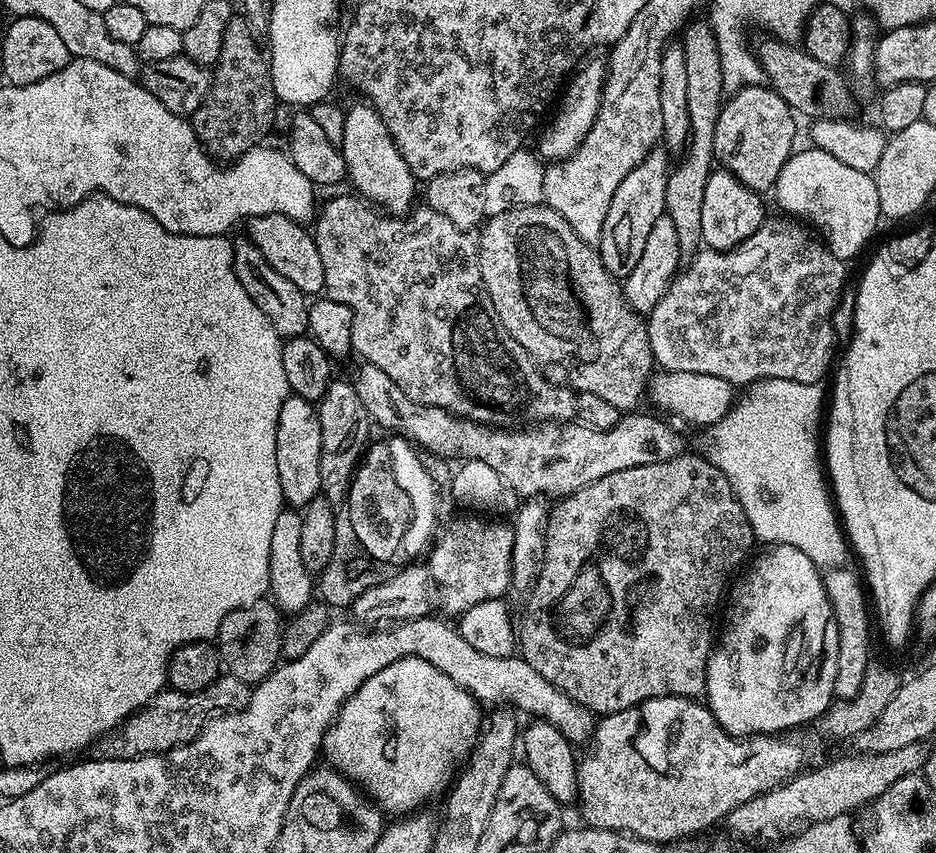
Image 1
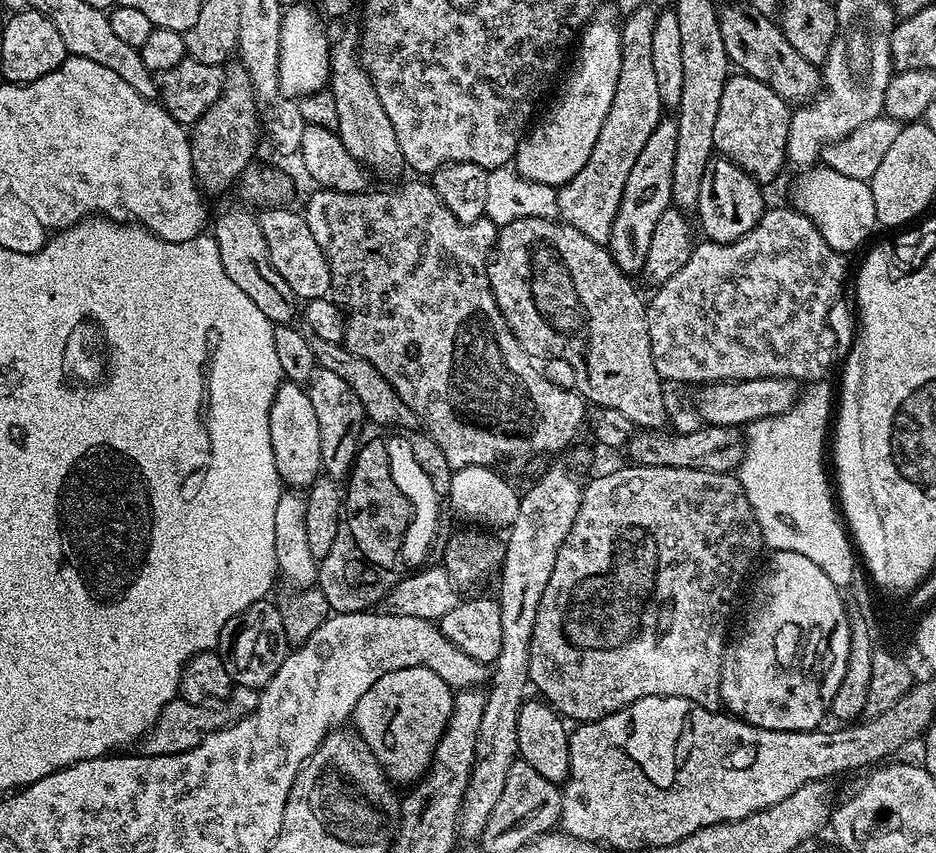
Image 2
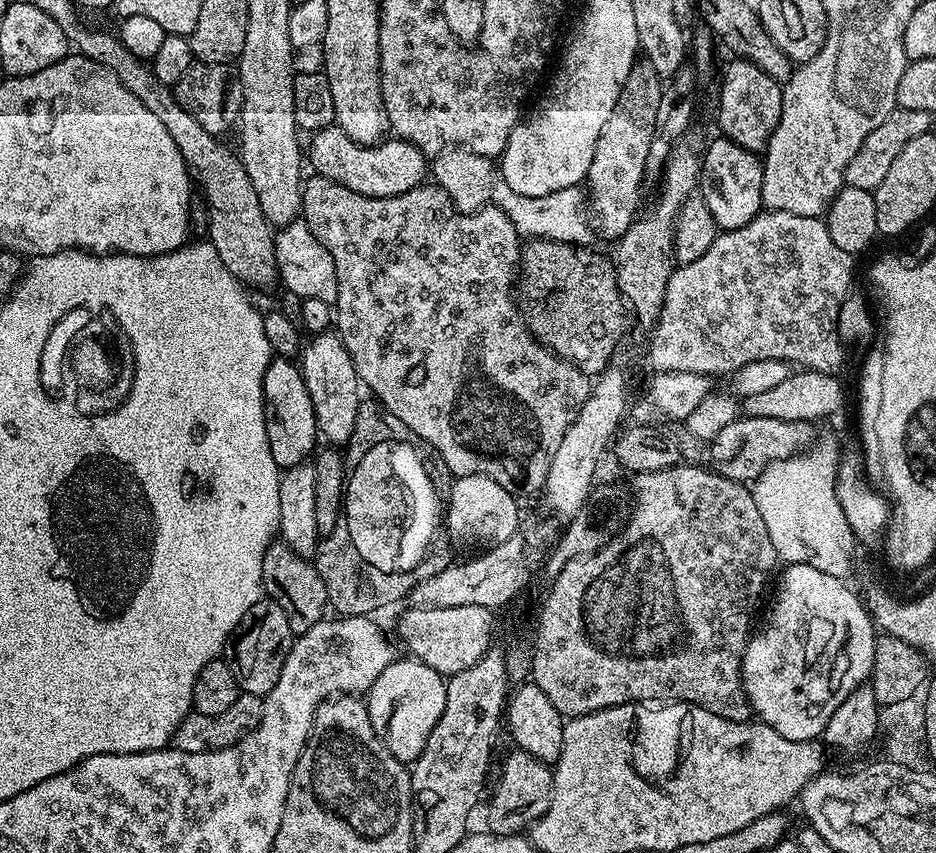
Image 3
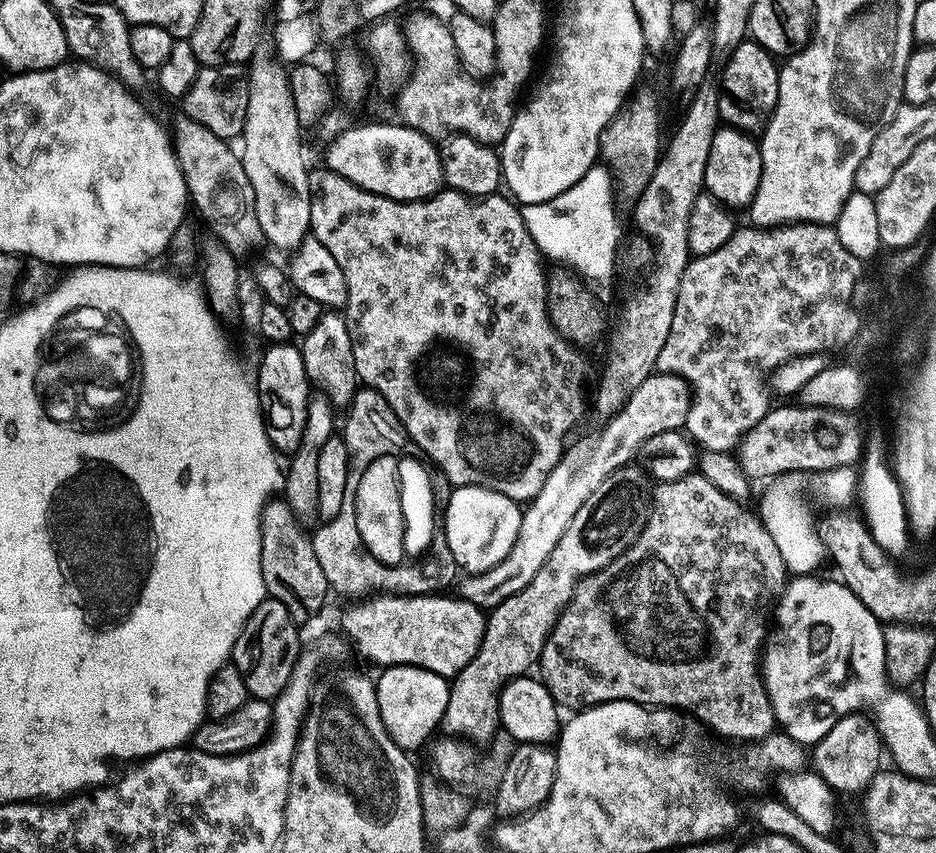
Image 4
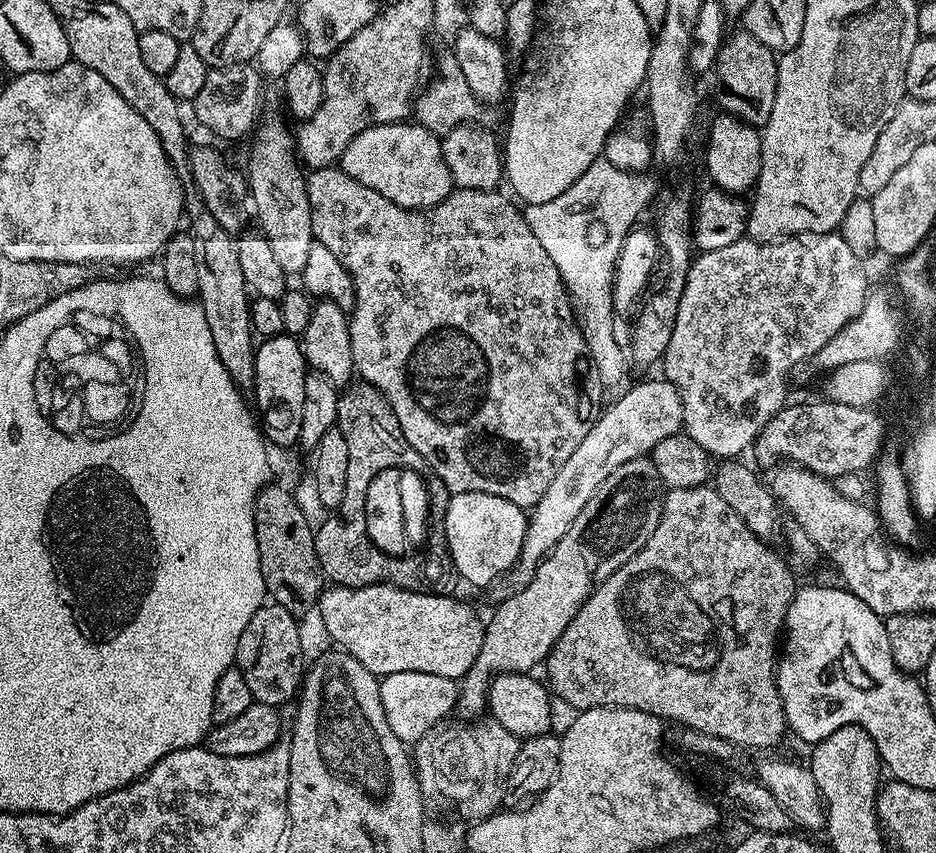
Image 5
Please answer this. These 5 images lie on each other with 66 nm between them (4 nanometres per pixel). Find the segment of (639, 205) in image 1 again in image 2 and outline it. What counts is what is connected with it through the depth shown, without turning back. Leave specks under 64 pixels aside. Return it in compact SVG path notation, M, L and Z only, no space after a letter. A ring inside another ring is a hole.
M664 114L658 126L654 126L654 134L646 138L646 146L642 146L638 153L638 159L630 169L630 178L626 178L622 202L606 245L608 253L625 274L643 273L646 250L650 250L650 238L654 238L654 222L658 222L658 218L672 207L674 150L678 150L678 122L675 115Z

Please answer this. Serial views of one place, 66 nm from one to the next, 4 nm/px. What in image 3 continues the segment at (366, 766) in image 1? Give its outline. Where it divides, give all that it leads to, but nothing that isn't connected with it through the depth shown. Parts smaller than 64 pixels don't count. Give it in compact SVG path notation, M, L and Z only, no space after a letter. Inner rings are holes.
M397 658L392 661L372 684L366 693L366 703L370 714L370 726L374 726L374 734L386 746L386 750L398 760L415 761L426 746L426 738L430 738L430 730L442 718L442 710L446 706L446 680L440 673L415 658Z

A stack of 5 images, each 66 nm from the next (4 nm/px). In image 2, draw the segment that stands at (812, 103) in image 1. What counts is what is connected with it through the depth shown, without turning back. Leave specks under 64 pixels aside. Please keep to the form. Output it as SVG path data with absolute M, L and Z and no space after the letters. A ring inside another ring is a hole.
M740 2L740 4L728 4L725 8L723 5L719 9L719 14L722 42L726 42L726 54L735 67L736 64L740 67L737 69L743 75L753 76L758 78L758 82L768 84L770 90L774 90L774 94L778 94L778 98L788 101L789 105L799 106L807 101L815 100L822 87L821 69L815 64L806 62L806 58L802 58L802 54L798 54L798 50L794 50L794 46L790 46L790 42L786 42L779 23L774 22L769 13L763 12L761 8L750 6L747 2Z

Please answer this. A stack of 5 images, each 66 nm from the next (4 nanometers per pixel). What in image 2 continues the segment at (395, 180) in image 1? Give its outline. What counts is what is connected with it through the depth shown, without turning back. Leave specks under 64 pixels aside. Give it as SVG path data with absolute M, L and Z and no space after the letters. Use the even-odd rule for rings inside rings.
M355 31L346 33L337 44L335 41L331 45L328 71L334 106L338 110L338 126L334 131L342 146L346 146L346 150L350 150L350 154L373 173L392 172L396 167L401 167L404 159L398 146L398 138L394 138L394 125L390 123L386 109L382 107L382 98L378 98L378 90L374 90L367 70L360 65L358 36Z

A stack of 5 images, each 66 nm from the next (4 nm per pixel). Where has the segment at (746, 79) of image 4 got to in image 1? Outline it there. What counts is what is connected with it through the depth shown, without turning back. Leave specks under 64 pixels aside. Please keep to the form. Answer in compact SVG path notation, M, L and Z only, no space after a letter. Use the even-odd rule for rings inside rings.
M763 83L737 88L729 96L732 97L729 100L727 97L721 103L718 122L714 126L714 154L719 167L734 174L734 178L738 178L742 186L761 194L771 193L776 187L782 166L792 157L794 151L792 143L796 140L797 113L793 112L789 104L771 86L765 86Z

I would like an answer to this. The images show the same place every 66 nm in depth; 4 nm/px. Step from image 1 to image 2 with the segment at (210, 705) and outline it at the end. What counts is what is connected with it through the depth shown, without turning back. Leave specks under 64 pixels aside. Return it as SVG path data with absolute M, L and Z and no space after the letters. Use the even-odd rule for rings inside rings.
M241 684L235 685L228 699L217 703L215 706L191 704L179 698L172 700L162 710L162 714L156 719L156 725L139 741L138 748L145 756L169 756L170 754L182 754L194 746L198 746L212 732L225 728L228 724L238 722L246 718L258 706L259 691L247 688Z

